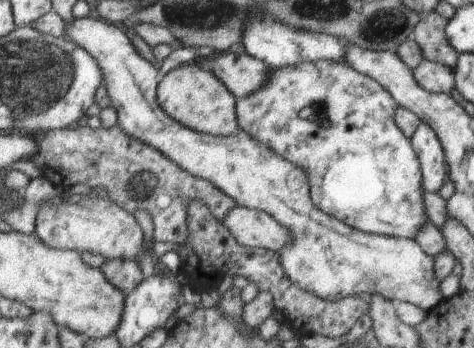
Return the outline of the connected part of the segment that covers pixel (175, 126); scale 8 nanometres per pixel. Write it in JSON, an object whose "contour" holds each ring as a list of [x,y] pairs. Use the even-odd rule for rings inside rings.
{"contour":[[[95,16],[74,18],[66,24],[65,38],[77,43],[77,46],[92,53],[104,72],[104,84],[111,106],[117,114],[117,124],[131,138],[143,141],[165,153],[173,162],[196,177],[212,181],[224,193],[233,197],[241,207],[267,211],[277,222],[285,225],[296,236],[294,243],[281,251],[282,265],[295,285],[317,293],[325,300],[336,301],[340,298],[364,294],[379,293],[387,300],[414,304],[421,310],[428,311],[442,299],[440,280],[433,272],[433,259],[411,238],[366,233],[352,225],[345,224],[311,200],[309,175],[304,168],[279,156],[263,143],[257,142],[246,130],[240,130],[230,137],[219,137],[185,127],[178,120],[170,117],[158,101],[158,86],[161,76],[157,68],[140,56],[131,44],[129,36],[115,23],[95,18]]]}

